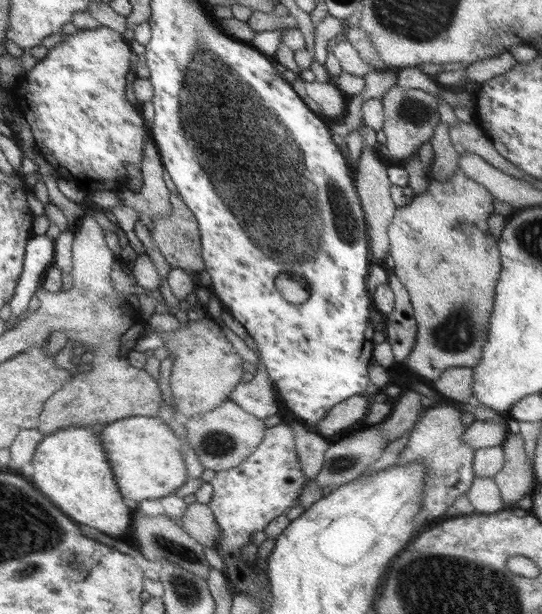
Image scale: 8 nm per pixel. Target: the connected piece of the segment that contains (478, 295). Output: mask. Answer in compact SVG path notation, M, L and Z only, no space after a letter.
M458 168L447 181L430 179L429 187L426 188L425 192L416 195L408 205L396 210L393 213L391 222L388 224L388 256L391 256L394 263L392 272L408 292L416 319L416 344L412 348L412 352L404 360L404 364L425 380L435 381L436 378L441 376L444 369L449 367L473 368L476 364L480 363L483 348L488 342L488 324L492 316L492 308L495 306L495 284L497 279L500 278L497 242L495 242L495 238L487 230L487 216L494 212L493 199L492 194L488 190L485 190L483 186L471 180Z

